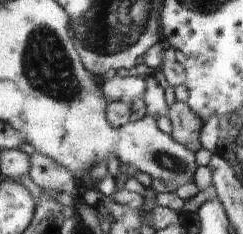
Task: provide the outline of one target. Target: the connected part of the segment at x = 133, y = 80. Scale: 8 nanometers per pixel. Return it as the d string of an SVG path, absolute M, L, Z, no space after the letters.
M110 75L102 79L103 91L109 102L125 101L133 103L147 96L147 78Z

